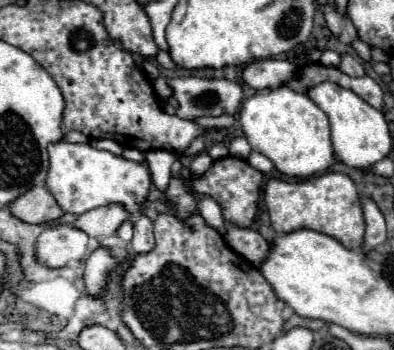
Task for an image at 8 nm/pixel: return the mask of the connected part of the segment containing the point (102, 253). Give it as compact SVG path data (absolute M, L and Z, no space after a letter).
M98 246L86 260L86 272L84 272L86 292L92 296L102 296L106 276L114 266L116 266L116 260L108 254L108 250Z

